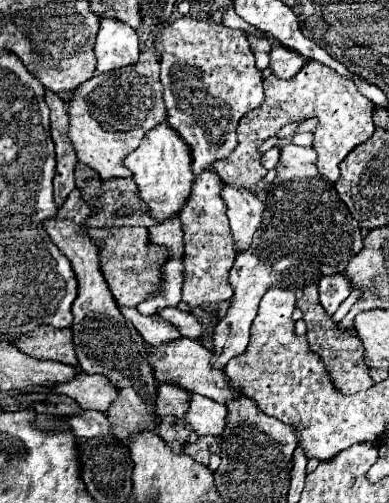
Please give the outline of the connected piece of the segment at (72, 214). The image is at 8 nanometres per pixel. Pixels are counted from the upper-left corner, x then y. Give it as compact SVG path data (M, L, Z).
M75 188L67 202L59 208L55 218L43 222L51 242L59 244L59 250L71 260L71 268L77 278L79 294L73 302L73 340L79 358L79 366L85 374L103 374L109 382L113 382L115 390L119 390L117 400L107 408L105 416L111 424L111 432L119 440L127 440L129 434L139 432L143 428L157 426L155 422L155 394L157 382L153 378L153 370L147 362L147 344L141 334L119 314L119 306L115 304L107 282L99 270L99 254L97 246L85 234L83 222L91 214L89 206L83 202L81 192Z

